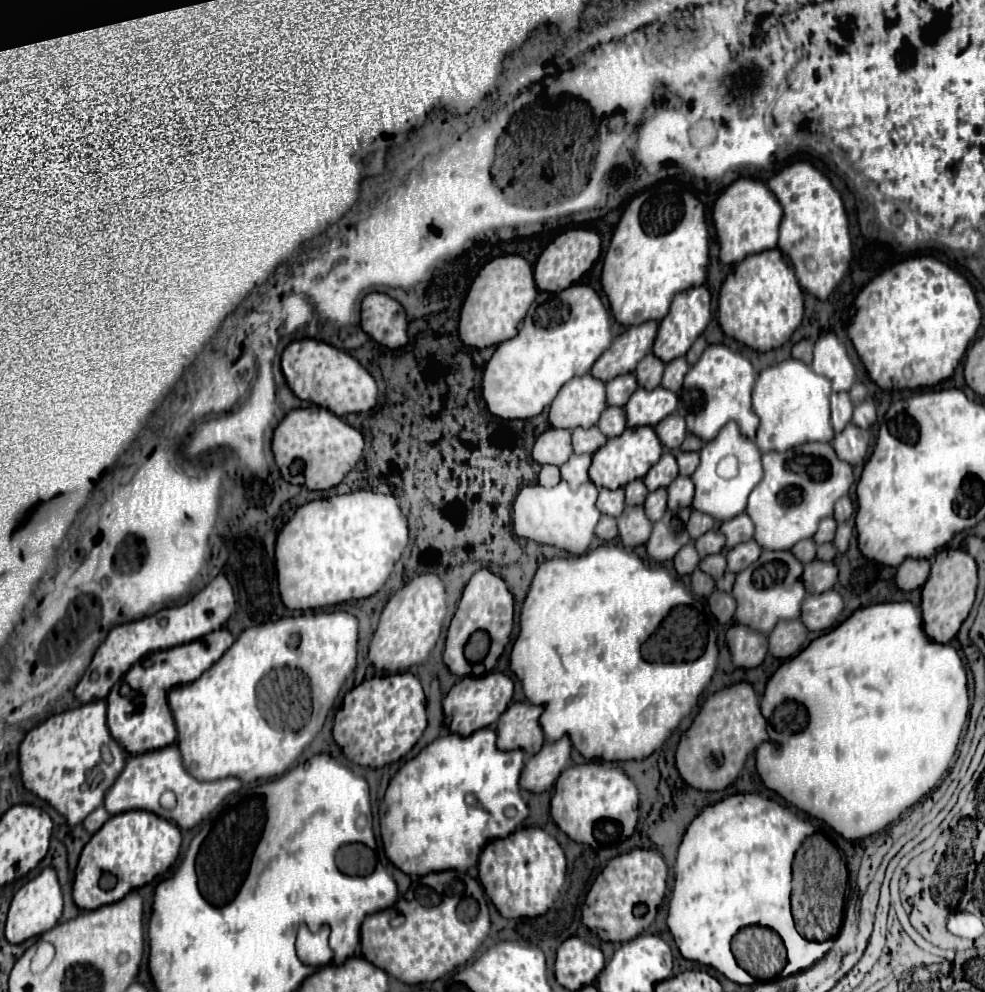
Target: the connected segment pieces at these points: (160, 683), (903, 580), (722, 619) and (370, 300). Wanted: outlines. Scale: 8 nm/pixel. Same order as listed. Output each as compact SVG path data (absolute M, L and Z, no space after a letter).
M228 629L212 631L192 643L184 643L180 647L164 649L152 653L150 667L144 661L136 663L128 675L124 675L124 683L130 685L128 695L120 695L120 689L114 687L106 699L108 703L108 729L112 737L130 753L138 755L144 751L154 751L160 747L168 747L176 741L176 725L168 707L168 691L178 685L186 685L196 681L208 667L212 667L224 651L234 643L234 637Z
M906 559L896 573L896 585L904 591L918 589L926 583L930 573L930 561L928 559Z
M714 589L708 597L708 607L712 611L712 615L718 619L718 623L726 625L732 621L734 617L734 611L736 611L736 599L732 599L730 593L724 593L724 591L718 591Z
M368 293L362 301L362 329L380 345L398 349L408 341L406 335L406 311L404 307L384 295L384 293Z

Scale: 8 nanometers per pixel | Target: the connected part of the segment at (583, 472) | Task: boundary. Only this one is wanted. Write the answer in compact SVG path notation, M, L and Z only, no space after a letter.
M572 455L564 465L560 465L562 479L568 481L570 487L580 487L582 483L588 483L590 463L592 463L592 455Z

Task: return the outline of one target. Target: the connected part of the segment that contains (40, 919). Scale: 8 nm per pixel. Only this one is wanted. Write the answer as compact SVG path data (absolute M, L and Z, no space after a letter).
M46 867L38 877L26 883L12 899L8 919L6 919L6 939L10 943L22 943L30 937L36 937L48 929L52 929L62 915L62 889L52 867Z

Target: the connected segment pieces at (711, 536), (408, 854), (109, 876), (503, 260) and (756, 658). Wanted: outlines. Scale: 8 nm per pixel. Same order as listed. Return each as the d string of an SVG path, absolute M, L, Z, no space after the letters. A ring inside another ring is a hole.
M712 529L712 531L704 533L700 539L696 539L696 549L702 559L708 555L714 555L714 553L722 553L724 547L726 547L724 535L720 535L718 529Z
M490 727L474 731L468 737L448 733L434 739L390 779L380 805L380 831L386 857L406 875L418 877L446 869L466 871L470 865L476 865L484 843L508 837L528 817L528 805L518 785L522 767L524 751L500 751L496 747L496 731ZM468 795L476 797L476 805L466 803Z
M126 811L110 817L86 843L74 879L74 901L80 909L92 911L120 901L126 893L150 883L168 871L180 851L180 829L150 811Z
M520 255L498 257L488 263L478 277L474 279L470 293L462 305L460 313L460 339L470 347L490 347L512 339L518 333L518 325L522 323L528 307L536 299L536 283L532 275L532 267Z
M734 623L726 633L726 643L732 653L732 663L736 667L752 669L758 667L768 651L768 639L764 633L752 631L744 625Z

